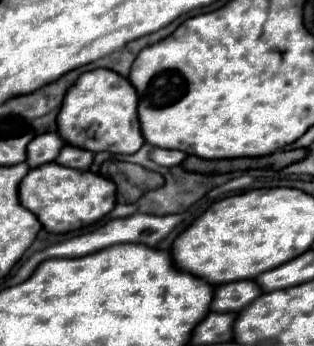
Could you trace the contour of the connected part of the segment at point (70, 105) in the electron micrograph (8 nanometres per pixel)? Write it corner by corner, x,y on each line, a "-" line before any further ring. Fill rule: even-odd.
90,70
84,72
78,82
66,92
56,124
60,138
82,150
110,152
110,154
134,154
142,148
144,138
138,122
138,96
134,86
112,70

